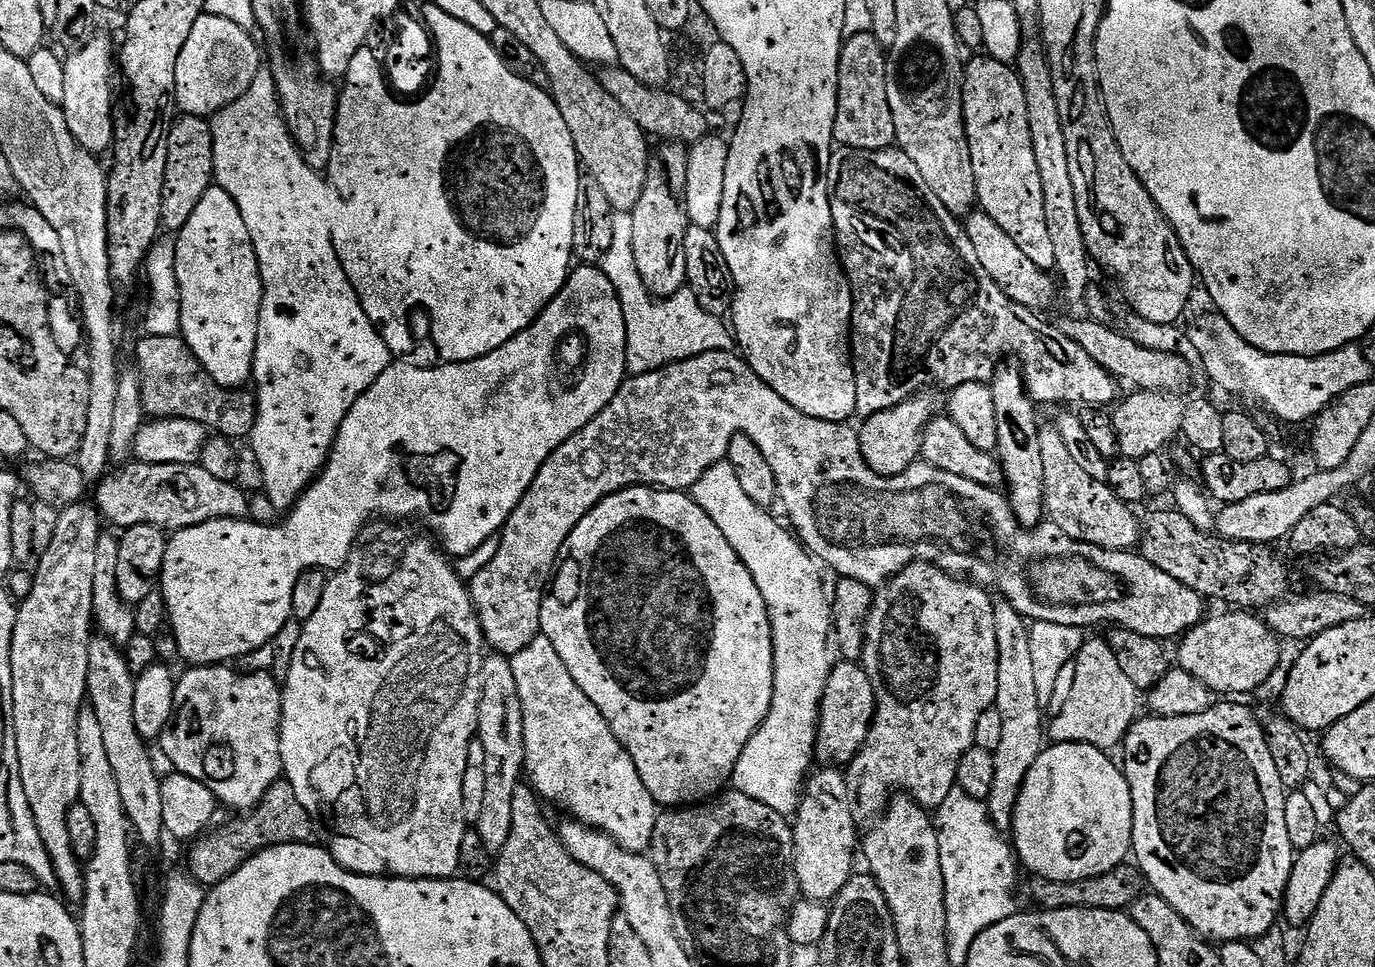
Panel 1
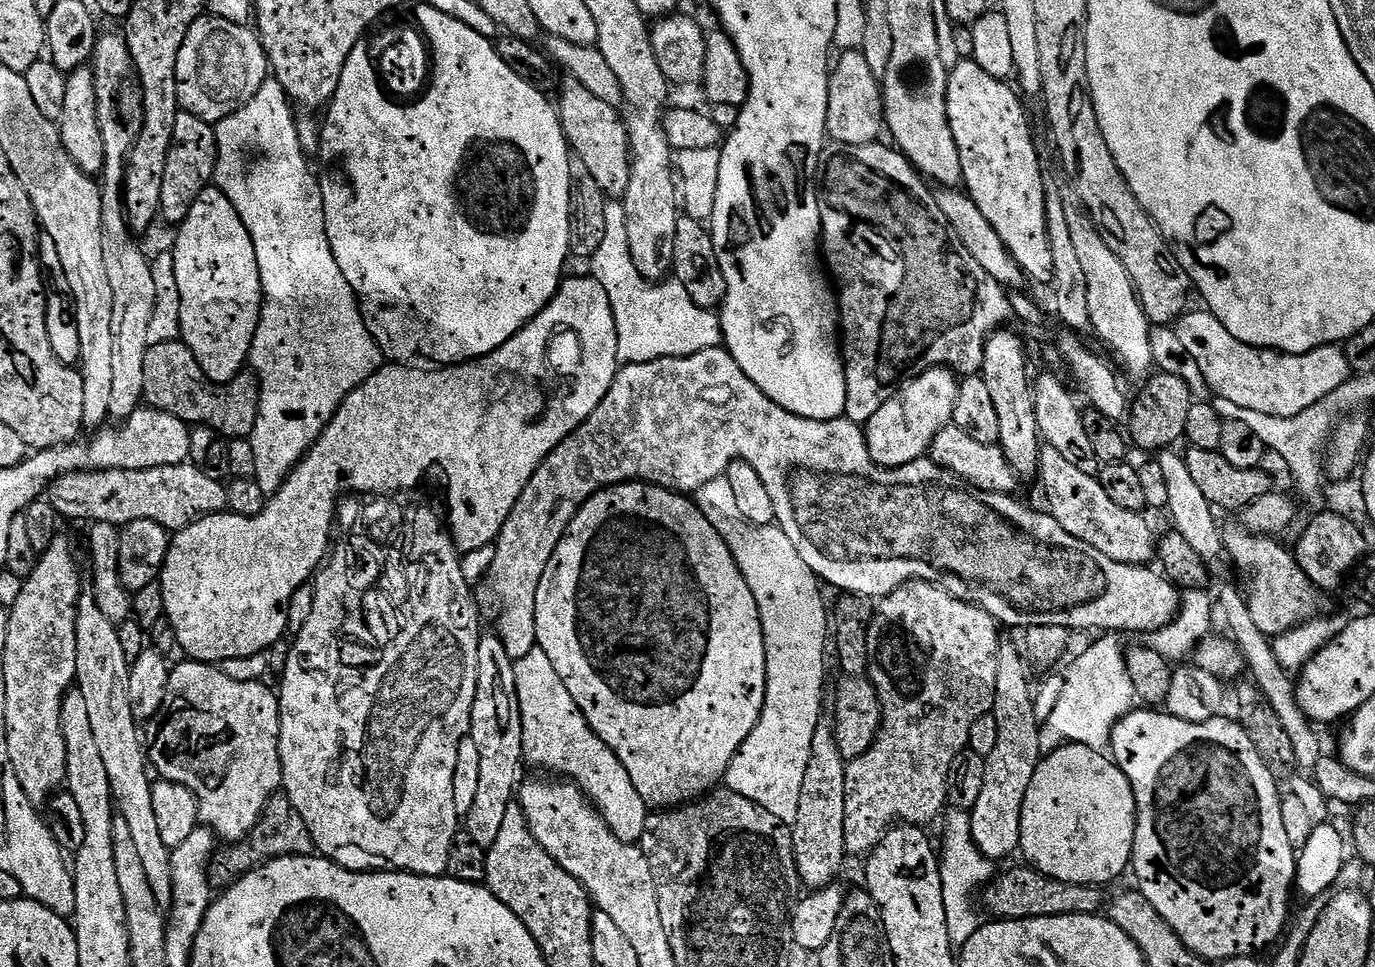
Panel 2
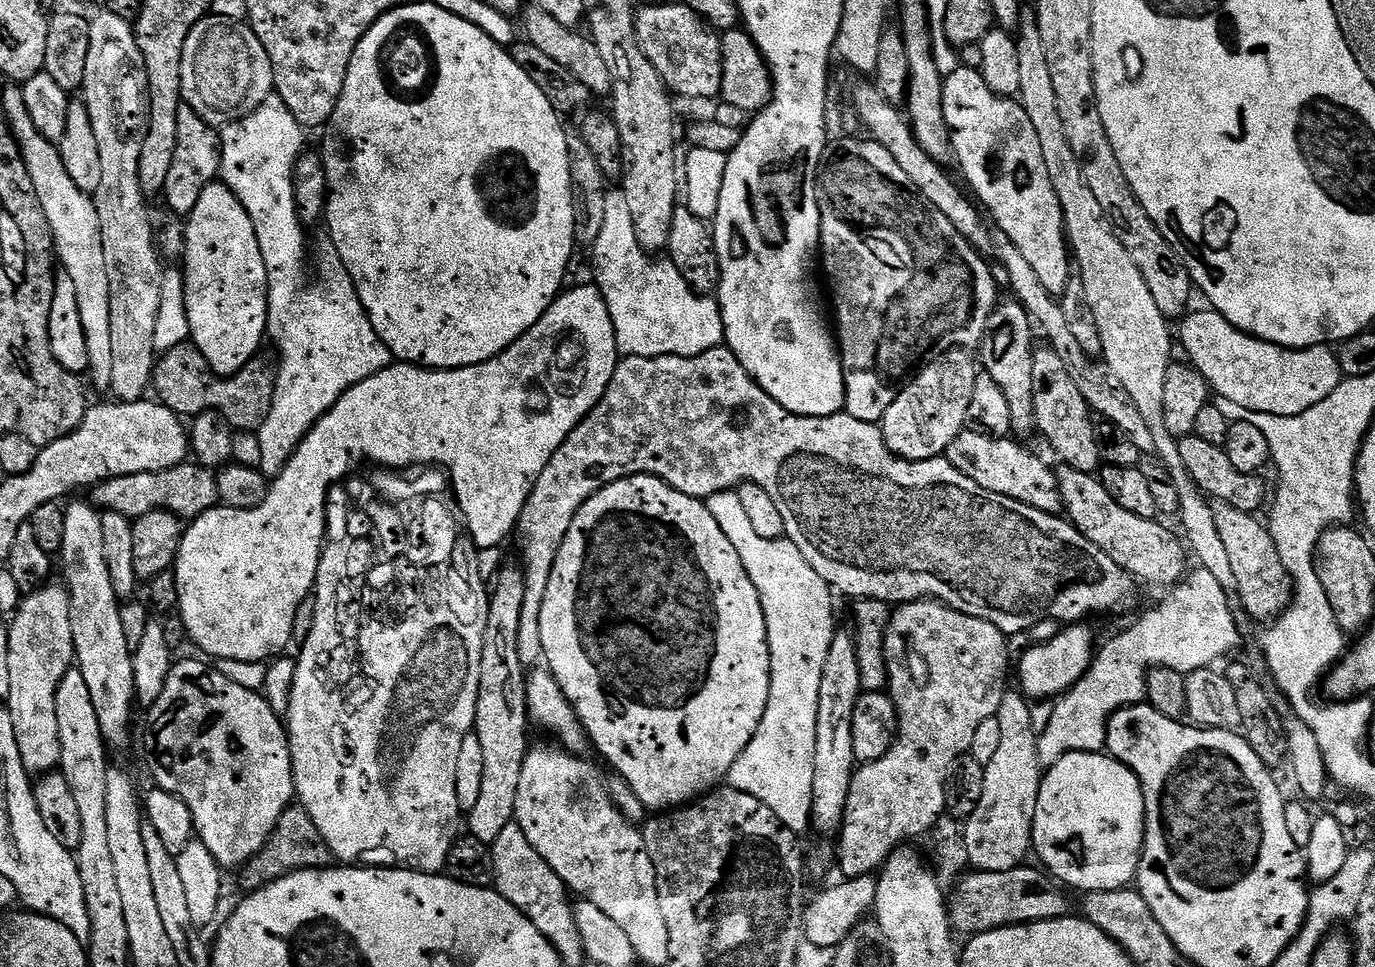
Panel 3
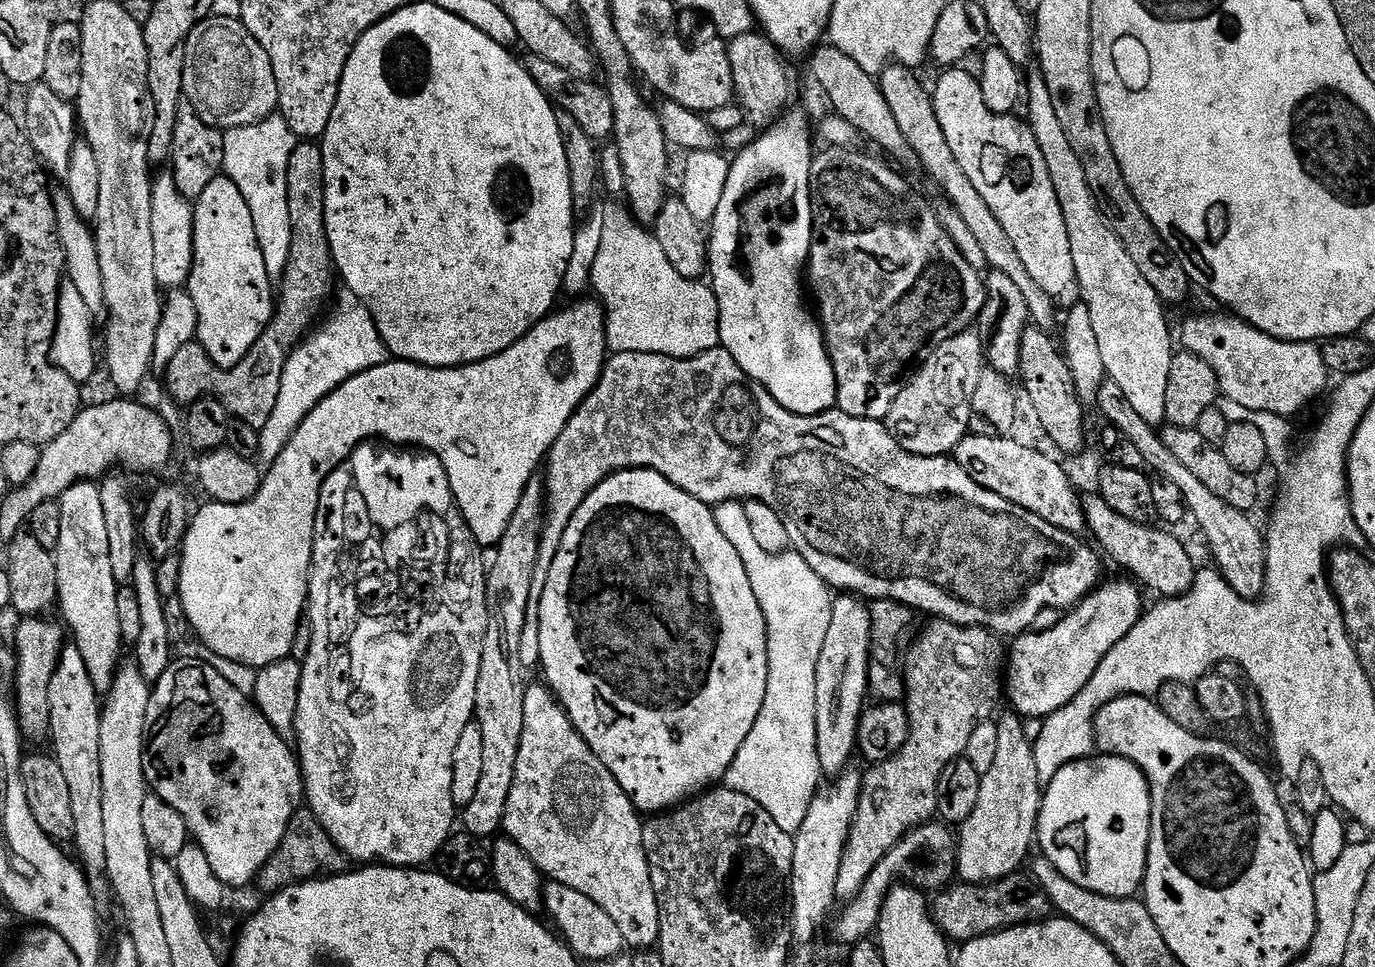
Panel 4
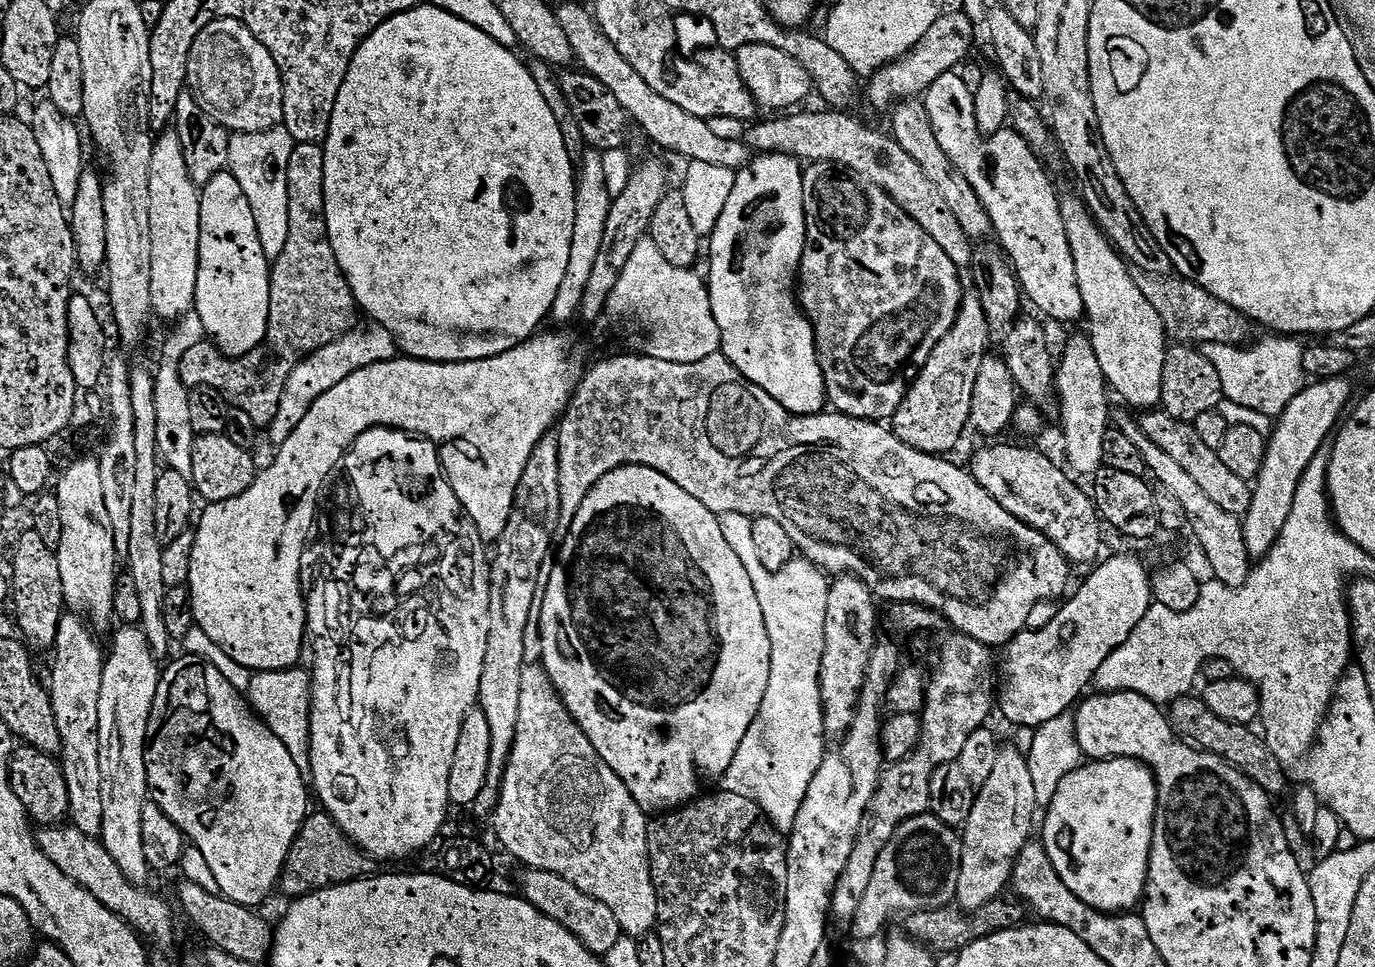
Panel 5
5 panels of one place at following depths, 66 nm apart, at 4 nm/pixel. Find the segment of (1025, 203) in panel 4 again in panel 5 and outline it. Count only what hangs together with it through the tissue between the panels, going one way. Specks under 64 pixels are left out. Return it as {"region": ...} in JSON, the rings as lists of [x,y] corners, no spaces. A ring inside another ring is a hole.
{"region":[[[953,71],[942,74],[938,82],[929,86],[922,99],[930,114],[930,126],[934,126],[934,135],[942,150],[946,150],[946,158],[950,158],[954,166],[958,166],[966,182],[974,186],[982,206],[986,206],[992,219],[995,239],[1002,247],[1004,255],[1012,261],[1027,303],[1029,300],[1041,312],[1041,317],[1049,316],[1060,324],[1072,324],[1076,319],[1081,319],[1085,315],[1084,304],[1082,294],[1079,293],[1074,256],[1070,242],[1067,241],[1062,214],[1059,213],[1060,196],[1052,189],[1052,180],[1048,177],[1047,170],[1040,165],[1041,157],[1011,127],[1005,126],[985,138],[976,121],[974,95]]]}

